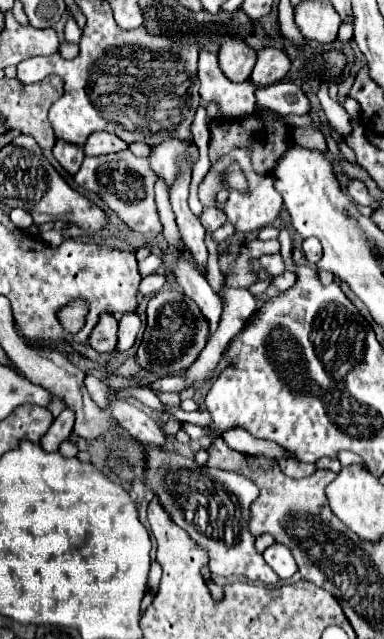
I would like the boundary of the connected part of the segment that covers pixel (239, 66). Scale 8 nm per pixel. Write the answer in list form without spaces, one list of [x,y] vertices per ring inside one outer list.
[[[228,40],[218,50],[220,68],[232,82],[246,82],[256,64],[256,52],[240,40]]]

